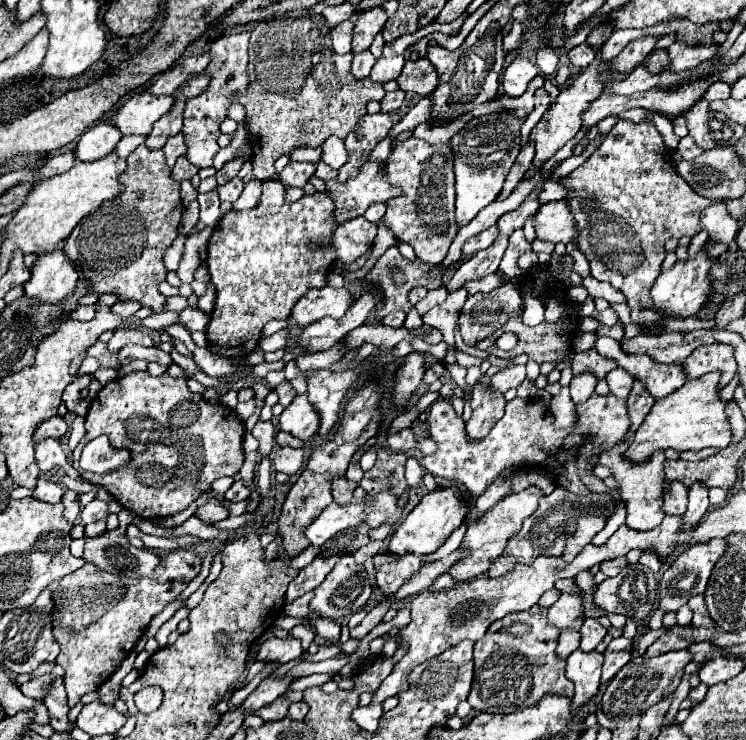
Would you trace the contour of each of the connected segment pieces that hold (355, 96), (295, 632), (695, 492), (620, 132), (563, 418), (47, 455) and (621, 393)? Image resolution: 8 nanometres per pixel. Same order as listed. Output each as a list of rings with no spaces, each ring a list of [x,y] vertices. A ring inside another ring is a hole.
[[[328,29],[328,33],[314,33],[314,37],[312,37],[312,33],[306,33],[306,35],[288,35],[286,49],[280,49],[280,51],[286,51],[286,57],[266,59],[266,65],[248,67],[250,85],[248,85],[248,89],[246,89],[244,93],[238,93],[238,95],[236,95],[236,101],[238,101],[240,105],[244,105],[244,109],[246,109],[248,141],[250,141],[250,145],[252,145],[252,163],[254,163],[254,171],[252,171],[252,175],[254,175],[256,179],[260,179],[260,181],[268,181],[268,179],[276,177],[274,161],[276,161],[278,157],[282,157],[282,155],[288,155],[288,153],[290,153],[292,149],[296,149],[296,147],[320,147],[320,145],[324,143],[324,139],[328,139],[328,137],[332,137],[332,135],[336,135],[336,137],[340,137],[340,139],[346,139],[346,135],[348,135],[352,129],[356,129],[358,119],[366,115],[366,103],[368,103],[368,101],[372,101],[372,99],[380,101],[380,99],[386,95],[380,83],[374,83],[374,81],[370,81],[368,77],[358,81],[358,79],[350,73],[350,59],[352,59],[352,53],[350,53],[350,55],[346,55],[346,59],[342,59],[340,55],[336,55],[334,51],[330,51],[330,45],[328,45],[328,43],[330,43],[330,29]]]
[[[300,625],[300,627],[294,627],[289,632],[293,637],[298,637],[302,641],[302,649],[308,651],[312,639],[314,639],[314,631],[312,629],[306,629],[306,625]]]
[[[692,485],[690,493],[688,493],[688,511],[682,517],[682,531],[688,531],[692,527],[696,527],[702,517],[706,515],[710,503],[708,503],[708,489],[704,489],[704,485]]]
[[[642,119],[640,123],[618,121],[604,143],[598,147],[598,151],[560,183],[574,191],[568,197],[572,215],[580,229],[580,237],[574,243],[588,257],[592,277],[612,283],[626,295],[630,319],[632,323],[642,327],[644,335],[660,335],[662,331],[658,329],[658,325],[662,325],[666,317],[656,309],[650,297],[650,289],[662,271],[662,261],[666,257],[664,243],[670,237],[693,237],[699,233],[700,213],[714,201],[708,201],[706,197],[694,193],[692,187],[676,173],[672,155],[650,119]]]
[[[562,387],[560,393],[552,397],[550,411],[552,411],[552,415],[554,415],[554,425],[556,425],[558,429],[568,427],[568,425],[576,419],[576,411],[574,411],[574,403],[572,403],[572,399],[570,399],[568,387]]]
[[[48,439],[48,441],[42,441],[40,445],[36,445],[36,465],[42,475],[46,475],[58,467],[64,467],[66,455],[62,451],[60,441]]]
[[[616,367],[614,371],[610,371],[606,375],[606,383],[608,383],[612,395],[616,395],[618,399],[628,399],[628,393],[630,393],[630,387],[634,383],[634,377],[626,369]]]

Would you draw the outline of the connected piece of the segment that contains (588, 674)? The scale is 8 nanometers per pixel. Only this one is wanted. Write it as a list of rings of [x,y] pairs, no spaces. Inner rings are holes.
[[[576,649],[566,659],[566,677],[574,681],[574,689],[576,689],[572,705],[582,707],[596,695],[600,685],[602,663],[604,663],[604,657],[598,651],[586,653],[580,649]]]

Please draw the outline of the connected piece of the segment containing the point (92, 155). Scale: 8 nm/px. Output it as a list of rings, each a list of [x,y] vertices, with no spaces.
[[[98,123],[90,127],[78,141],[74,155],[78,161],[96,161],[114,151],[122,133],[112,123]]]

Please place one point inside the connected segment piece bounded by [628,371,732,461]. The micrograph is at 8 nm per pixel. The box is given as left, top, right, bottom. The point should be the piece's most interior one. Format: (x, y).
(693, 417)

